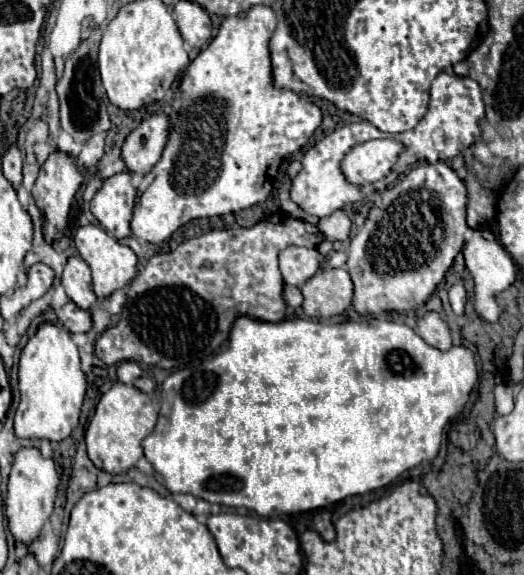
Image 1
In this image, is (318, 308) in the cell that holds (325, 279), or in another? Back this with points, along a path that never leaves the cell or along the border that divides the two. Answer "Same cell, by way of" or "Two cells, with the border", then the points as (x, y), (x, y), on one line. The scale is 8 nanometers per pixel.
Same cell, by way of (334, 296)

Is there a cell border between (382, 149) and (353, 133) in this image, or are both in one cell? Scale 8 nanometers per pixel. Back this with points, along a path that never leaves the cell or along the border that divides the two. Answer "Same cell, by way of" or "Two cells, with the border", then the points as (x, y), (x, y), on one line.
Two cells, with the border (344, 173), (342, 162), (352, 148), (370, 140), (395, 138)

